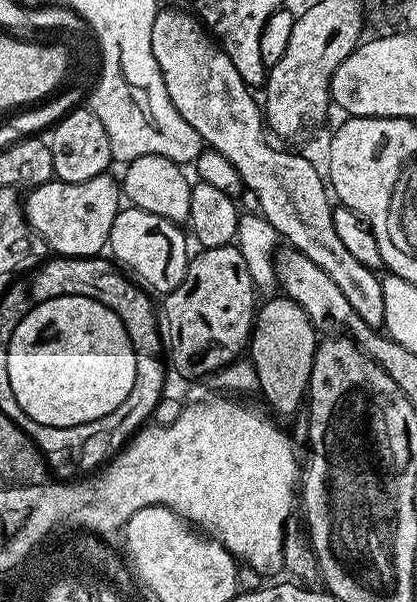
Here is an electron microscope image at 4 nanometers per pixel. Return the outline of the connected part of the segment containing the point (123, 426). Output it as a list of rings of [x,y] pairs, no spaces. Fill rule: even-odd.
[[[153,327],[153,355],[135,355],[135,384],[131,387],[126,400],[117,409],[96,421],[85,422],[83,425],[50,427],[49,431],[77,431],[77,439],[81,439],[81,459],[50,459],[48,461],[50,470],[58,478],[71,479],[96,470],[120,452],[152,418],[156,405],[165,397],[167,379],[165,367],[167,371],[163,333],[161,327]]]

